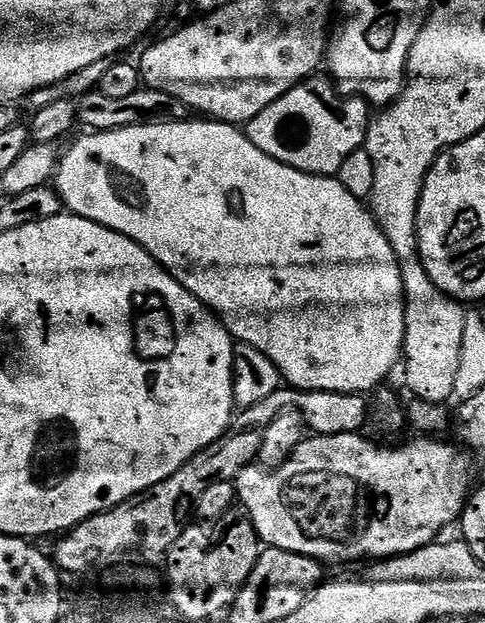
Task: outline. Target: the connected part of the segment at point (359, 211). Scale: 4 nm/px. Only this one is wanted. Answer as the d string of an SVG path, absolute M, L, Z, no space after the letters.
M187 121L185 123L153 123L152 125L125 127L124 129L116 129L115 131L95 131L93 133L83 134L83 139L76 140L67 151L64 151L58 164L56 190L62 199L63 208L65 208L69 214L79 215L88 221L104 225L108 229L112 229L116 233L120 233L124 237L136 241L136 245L143 247L171 277L176 281L180 281L180 285L184 285L184 289L188 289L188 293L192 293L202 304L210 308L210 310L222 320L223 325L230 330L231 336L233 336L238 343L247 343L256 349L260 349L260 353L264 353L264 357L268 357L268 361L272 361L276 365L276 369L282 374L283 380L285 380L293 390L352 393L353 395L365 396L367 394L366 391L371 390L370 392L373 392L375 389L381 388L383 384L385 384L382 382L393 373L394 366L396 366L397 363L399 366L404 359L404 348L406 346L406 294L404 293L404 281L402 280L396 253L392 249L388 237L382 232L382 228L378 226L373 214L368 210L367 204L361 199L352 197L352 193L348 193L348 189L344 189L344 185L340 185L340 181L337 177L309 175L303 171L292 169L272 157L268 157L268 153L256 149L256 145L252 145L250 138L239 130L237 126L221 121L202 122L206 123L193 123L193 121Z

